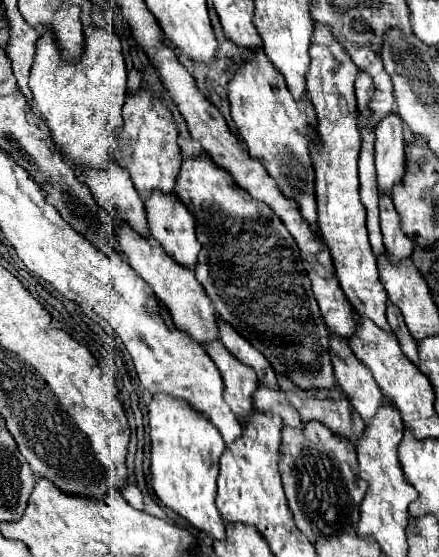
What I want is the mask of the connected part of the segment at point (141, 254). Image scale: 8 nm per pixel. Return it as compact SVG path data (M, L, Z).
M127 224L121 226L121 248L125 248L125 256L133 266L133 270L137 270L137 274L153 288L157 298L169 308L177 330L185 332L199 344L219 340L219 316L213 308L211 298L197 282L193 270L181 268L157 242L139 236Z

